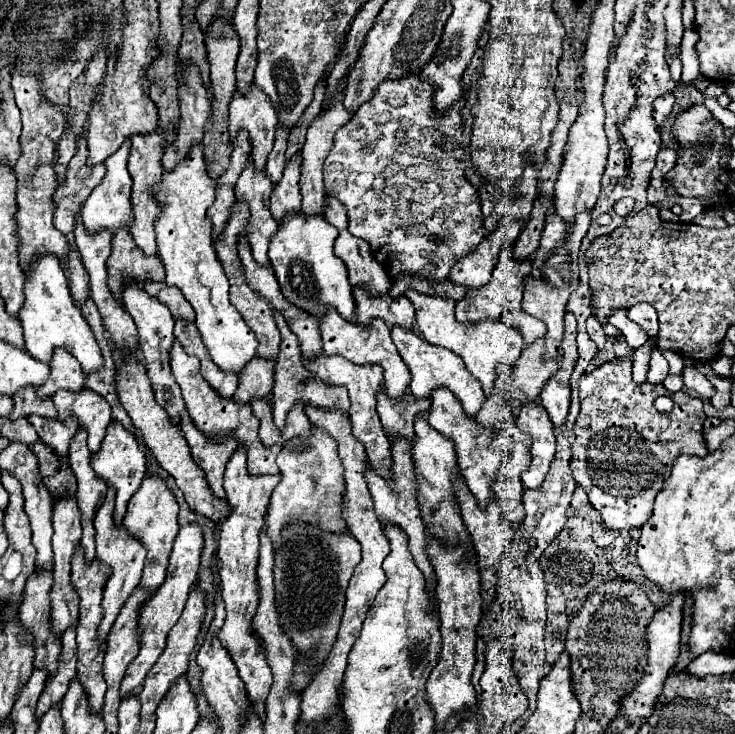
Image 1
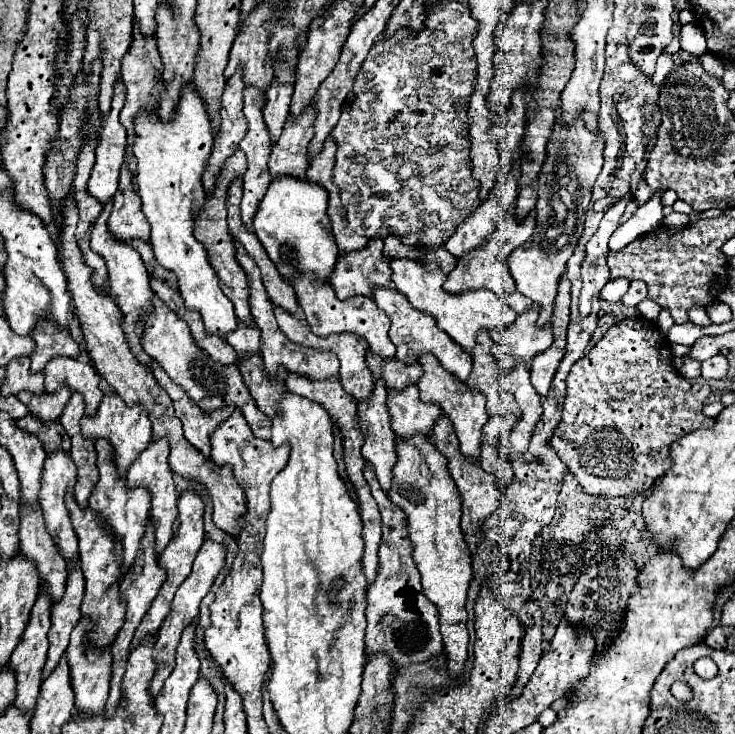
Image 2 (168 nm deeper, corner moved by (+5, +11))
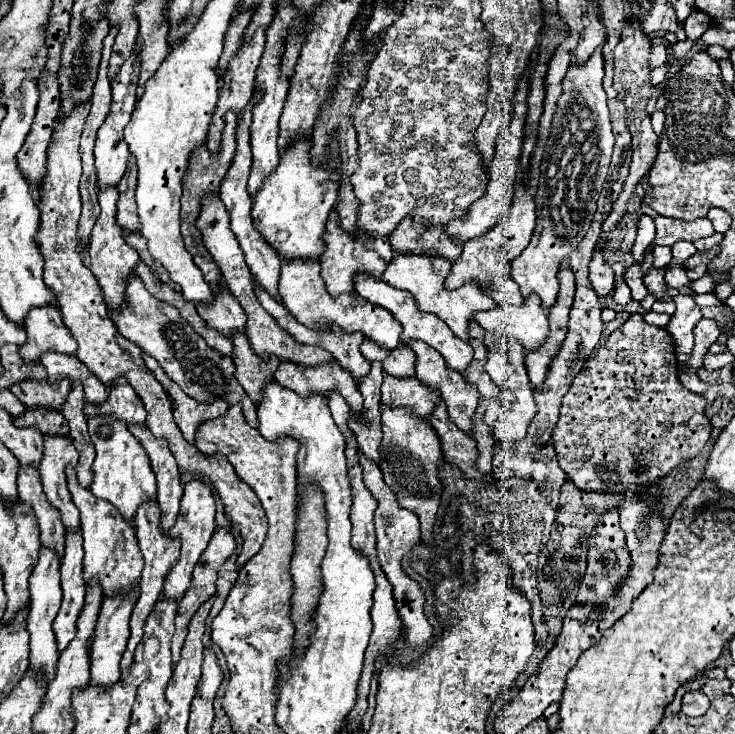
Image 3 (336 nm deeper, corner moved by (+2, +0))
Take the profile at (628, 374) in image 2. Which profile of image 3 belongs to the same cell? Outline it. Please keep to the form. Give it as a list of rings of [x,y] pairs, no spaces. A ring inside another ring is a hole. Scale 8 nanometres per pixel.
[[[632,314],[606,338],[596,354],[586,360],[562,400],[560,420],[552,432],[560,468],[586,492],[622,494],[630,484],[660,480],[674,466],[692,460],[708,442],[712,426],[704,416],[704,408],[704,396],[694,396],[678,384],[678,360],[674,360],[672,336],[664,328],[646,324],[642,314]]]

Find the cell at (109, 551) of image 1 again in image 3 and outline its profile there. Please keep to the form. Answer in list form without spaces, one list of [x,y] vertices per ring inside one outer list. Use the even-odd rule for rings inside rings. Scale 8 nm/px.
[[[94,416],[88,420],[88,428],[90,428],[90,438],[94,442],[96,448],[96,458],[92,464],[92,472],[94,472],[94,480],[90,484],[90,490],[94,496],[108,500],[112,506],[116,506],[120,510],[120,514],[126,520],[134,520],[134,514],[138,510],[138,506],[146,500],[154,500],[154,492],[156,492],[156,480],[154,480],[154,472],[150,468],[150,460],[146,456],[146,450],[142,448],[142,444],[130,434],[128,426],[122,424],[118,418],[114,416]],[[106,424],[112,426],[112,434],[108,438],[102,438],[98,434],[98,428]]]

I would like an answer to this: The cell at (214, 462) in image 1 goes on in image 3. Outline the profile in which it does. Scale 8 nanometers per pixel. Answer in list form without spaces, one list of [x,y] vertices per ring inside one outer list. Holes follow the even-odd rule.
[[[142,354],[144,356],[144,364],[148,366],[148,370],[156,376],[156,380],[162,384],[162,388],[168,392],[170,396],[170,402],[172,402],[172,410],[174,410],[174,420],[178,424],[178,428],[182,430],[184,438],[194,444],[194,436],[196,436],[196,430],[202,422],[210,420],[210,418],[218,418],[222,416],[226,410],[228,410],[228,404],[224,400],[214,400],[210,404],[202,404],[202,402],[196,402],[194,398],[190,398],[188,394],[182,392],[182,388],[172,382],[166,372],[162,370],[162,366],[148,354]]]

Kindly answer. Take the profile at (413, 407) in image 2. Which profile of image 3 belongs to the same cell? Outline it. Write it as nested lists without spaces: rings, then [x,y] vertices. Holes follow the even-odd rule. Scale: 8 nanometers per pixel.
[[[384,374],[382,382],[382,404],[386,406],[406,406],[414,414],[424,416],[424,420],[434,410],[434,404],[438,404],[440,394],[422,384],[418,378],[396,378],[390,374]]]

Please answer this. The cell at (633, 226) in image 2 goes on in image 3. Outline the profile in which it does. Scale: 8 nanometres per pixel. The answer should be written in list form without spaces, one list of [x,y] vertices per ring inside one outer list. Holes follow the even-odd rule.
[[[614,264],[612,266],[612,270],[616,272],[616,292],[614,292],[614,302],[618,302],[618,304],[628,304],[632,298],[630,298],[630,288],[626,286],[626,282],[624,282],[624,270],[622,270],[622,266],[620,264]]]

